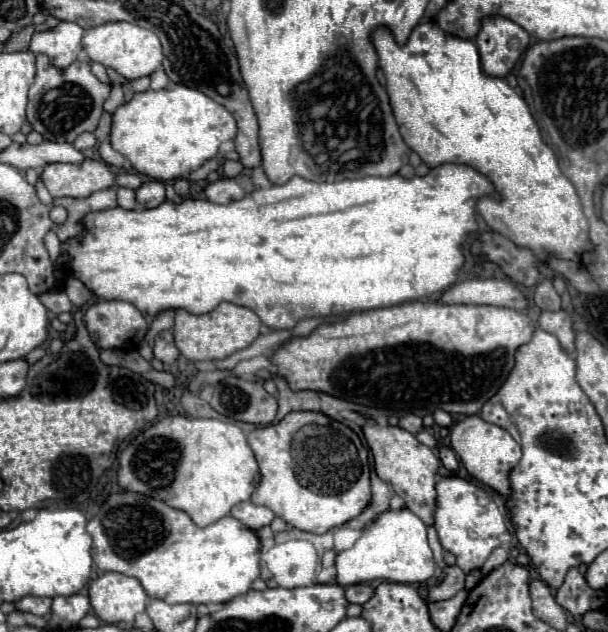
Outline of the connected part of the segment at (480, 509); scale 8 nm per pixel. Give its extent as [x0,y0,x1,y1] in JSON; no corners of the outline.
[435,475,511,573]

